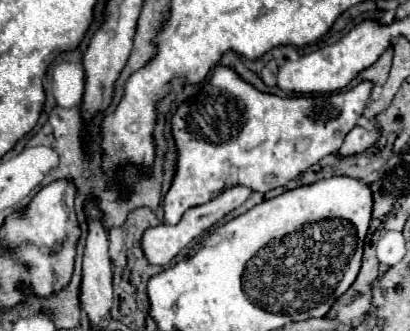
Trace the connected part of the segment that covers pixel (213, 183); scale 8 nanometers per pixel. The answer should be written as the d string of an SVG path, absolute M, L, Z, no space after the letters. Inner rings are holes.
M217 65L207 81L203 81L203 95L201 91L181 103L171 117L171 135L175 139L177 159L175 159L175 175L171 181L169 191L163 197L163 211L165 223L175 225L179 223L181 215L197 205L203 205L215 199L229 187L245 185L251 191L271 191L275 187L285 185L287 181L299 177L311 165L315 165L325 155L337 153L345 141L345 135L355 127L357 119L365 109L365 101L371 93L371 83L363 81L349 91L339 93L317 93L313 95L299 95L299 97L279 97L273 93L263 93L247 83L233 67ZM301 137L311 137L311 155L297 153L295 143Z

